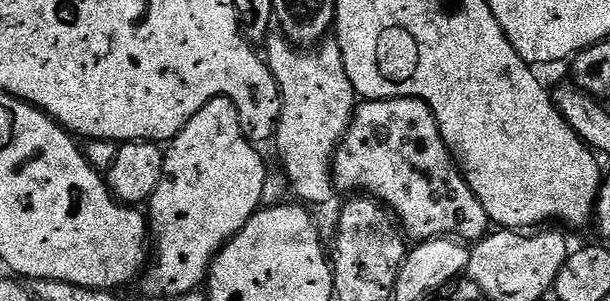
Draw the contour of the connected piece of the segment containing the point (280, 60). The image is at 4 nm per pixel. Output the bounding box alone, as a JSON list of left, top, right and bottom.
[263,33,359,205]

